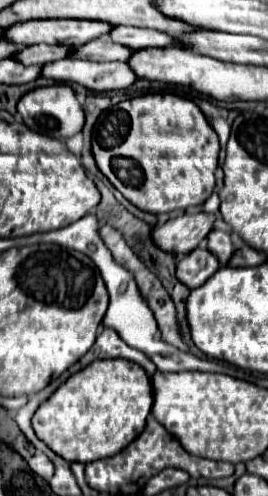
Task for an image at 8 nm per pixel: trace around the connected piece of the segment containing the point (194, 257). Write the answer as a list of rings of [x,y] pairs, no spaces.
[[[197,247],[177,263],[177,279],[189,289],[195,289],[203,285],[217,269],[219,269],[217,257],[207,249]]]

